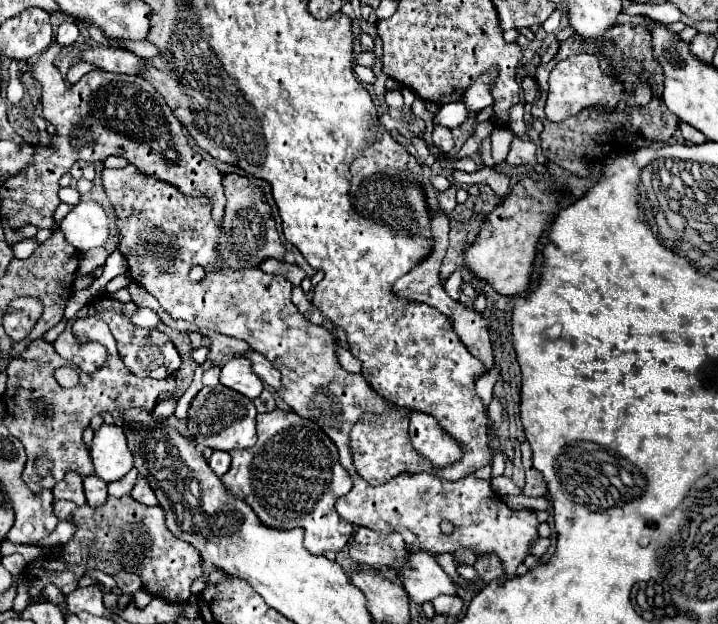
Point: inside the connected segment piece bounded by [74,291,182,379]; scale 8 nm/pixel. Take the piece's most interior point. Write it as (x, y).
(150, 349)

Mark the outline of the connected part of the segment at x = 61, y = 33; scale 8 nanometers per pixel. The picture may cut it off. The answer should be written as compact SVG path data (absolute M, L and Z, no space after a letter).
M62 23L58 27L58 33L56 33L56 41L60 45L74 45L76 39L78 39L80 31L78 31L78 25L76 23Z

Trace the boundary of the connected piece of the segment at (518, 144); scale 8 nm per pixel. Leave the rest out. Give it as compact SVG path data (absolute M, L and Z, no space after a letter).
M516 137L516 139L512 141L512 147L510 147L510 153L508 153L506 161L508 161L510 165L522 165L522 163L536 165L534 153L536 153L536 141Z

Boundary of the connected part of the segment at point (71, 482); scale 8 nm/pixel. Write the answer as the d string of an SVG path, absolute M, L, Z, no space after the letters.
M68 473L60 483L54 485L52 493L54 493L54 499L66 499L76 505L86 503L86 497L82 491L82 477L78 473Z

